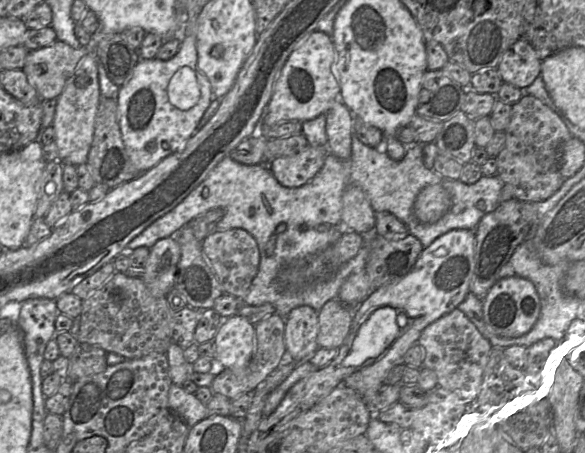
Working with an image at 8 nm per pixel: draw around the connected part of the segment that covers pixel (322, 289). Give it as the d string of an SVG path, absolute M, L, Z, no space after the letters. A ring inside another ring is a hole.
M353 135L352 152L348 160L329 153L318 174L305 185L296 188L282 186L267 165L246 165L227 156L180 204L149 225L126 248L128 251L139 247L150 249L158 240L171 237L192 219L220 208L224 215L217 223L216 230L245 229L255 238L260 252L258 272L241 301L250 306L272 304L275 313L283 319L298 306L306 305L320 311L328 301L338 298L341 286L351 274L365 269L370 254L370 234L362 234L363 245L357 255L330 279L310 281L303 286L284 286L279 281L280 272L291 263L326 249L350 231L341 222L342 196L349 185L356 185L363 190L376 214L389 212L400 219L424 248L452 230L475 230L481 219L501 204L500 195L505 185L501 179L497 176L483 176L472 185L446 179L425 166L425 144L413 144L402 160L395 161L382 148L366 146ZM434 184L440 184L447 190L451 207L437 222L425 224L415 217L413 206L419 192Z

